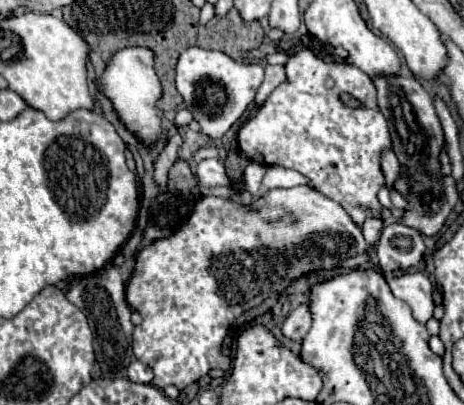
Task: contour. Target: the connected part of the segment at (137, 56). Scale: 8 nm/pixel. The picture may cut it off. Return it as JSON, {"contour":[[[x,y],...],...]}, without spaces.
{"contour":[[[147,48],[119,50],[111,58],[103,76],[97,78],[97,84],[99,84],[99,90],[105,96],[109,96],[109,100],[113,102],[113,108],[119,112],[119,118],[125,122],[125,126],[129,130],[133,130],[139,136],[139,140],[153,144],[161,138],[163,130],[161,130],[159,114],[155,108],[155,102],[161,96],[161,82],[153,68],[153,52],[151,50],[147,50]]]}

